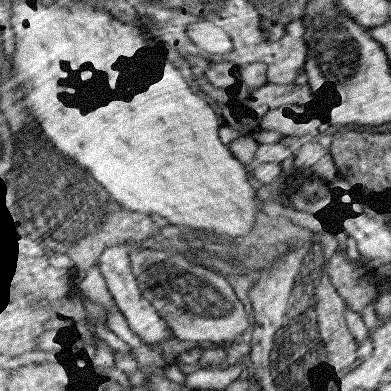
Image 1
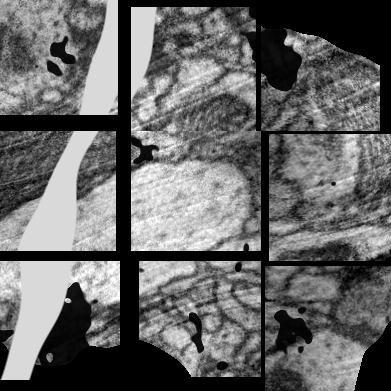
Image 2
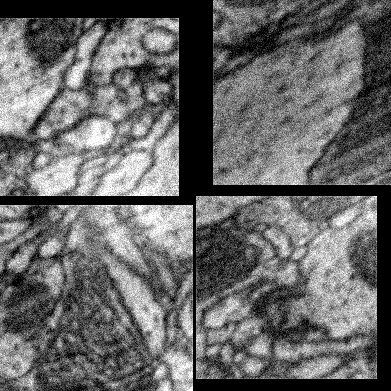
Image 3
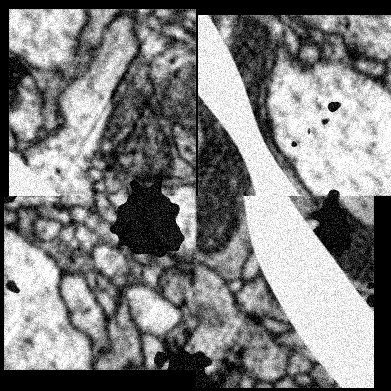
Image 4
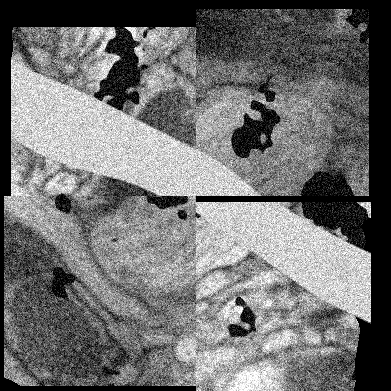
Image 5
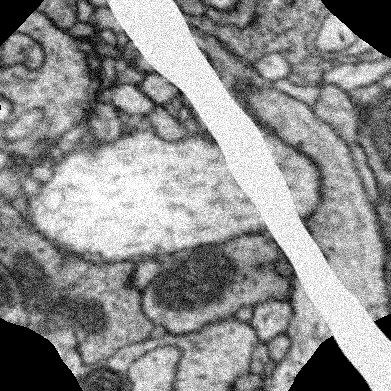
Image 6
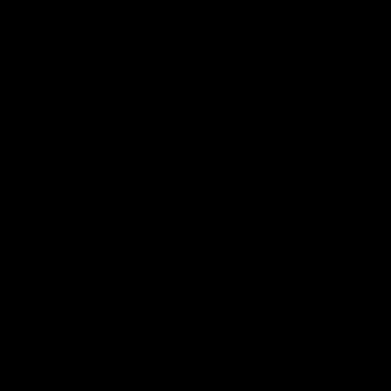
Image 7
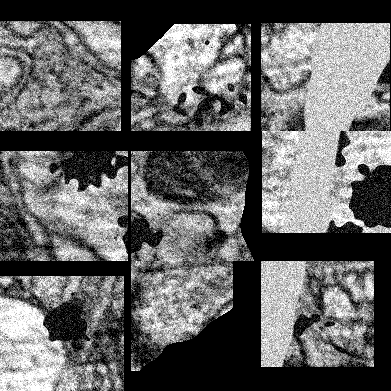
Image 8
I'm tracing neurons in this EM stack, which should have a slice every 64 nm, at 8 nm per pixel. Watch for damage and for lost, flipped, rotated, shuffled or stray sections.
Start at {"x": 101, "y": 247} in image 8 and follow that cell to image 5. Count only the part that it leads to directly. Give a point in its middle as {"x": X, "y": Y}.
{"x": 255, "y": 154}

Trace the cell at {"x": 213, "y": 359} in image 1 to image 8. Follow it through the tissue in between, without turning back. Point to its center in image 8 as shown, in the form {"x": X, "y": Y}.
{"x": 234, "y": 45}

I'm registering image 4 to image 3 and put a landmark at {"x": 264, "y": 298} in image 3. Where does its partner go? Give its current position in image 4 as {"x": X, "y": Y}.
{"x": 260, "y": 326}

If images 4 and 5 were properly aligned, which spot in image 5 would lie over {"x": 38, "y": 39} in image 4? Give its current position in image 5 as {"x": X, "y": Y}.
{"x": 137, "y": 238}

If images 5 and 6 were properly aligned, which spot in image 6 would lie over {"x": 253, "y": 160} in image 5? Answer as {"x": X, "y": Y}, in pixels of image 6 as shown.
{"x": 128, "y": 198}

